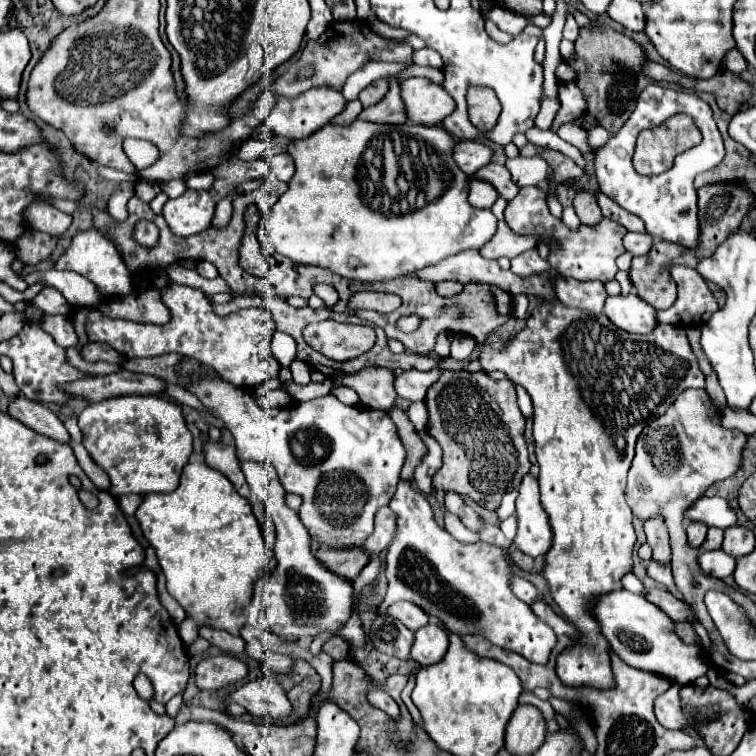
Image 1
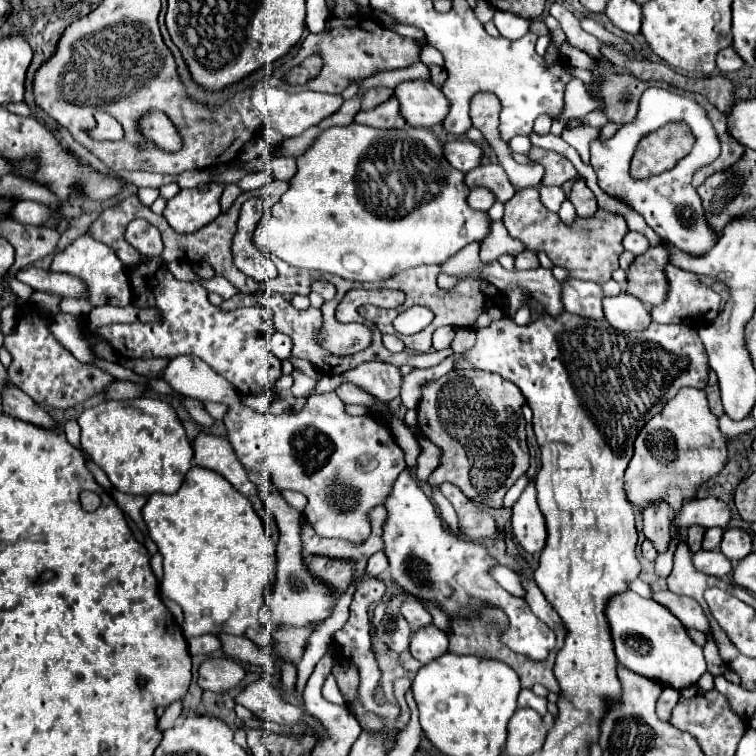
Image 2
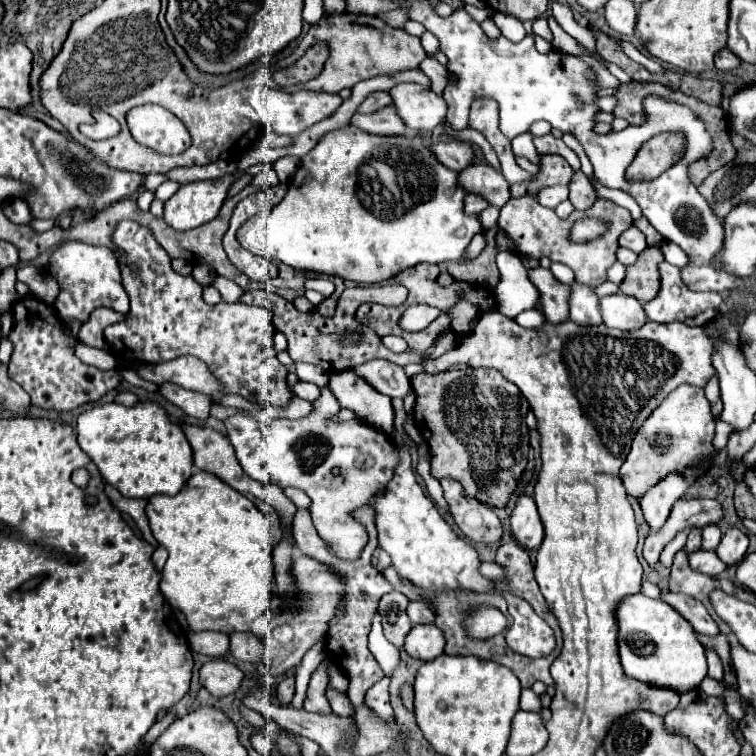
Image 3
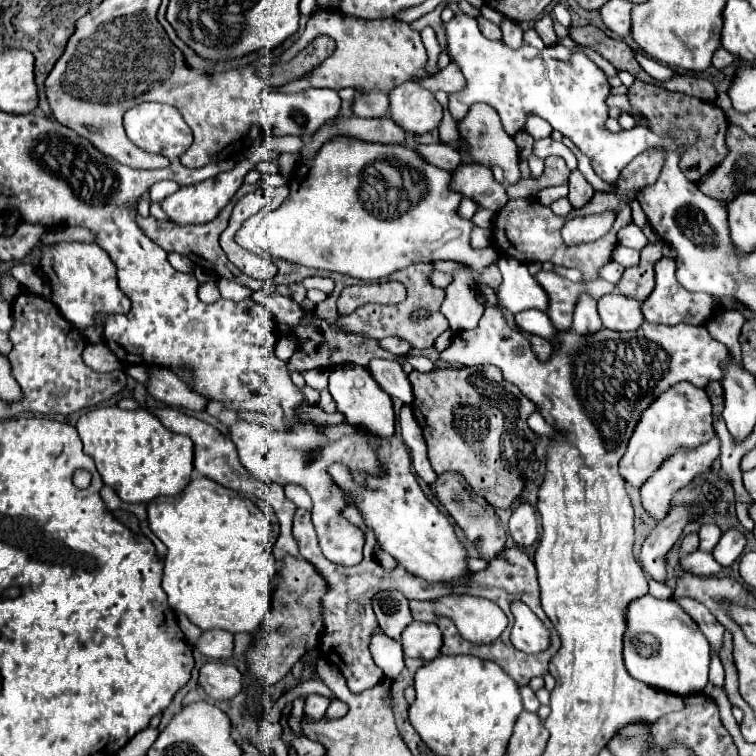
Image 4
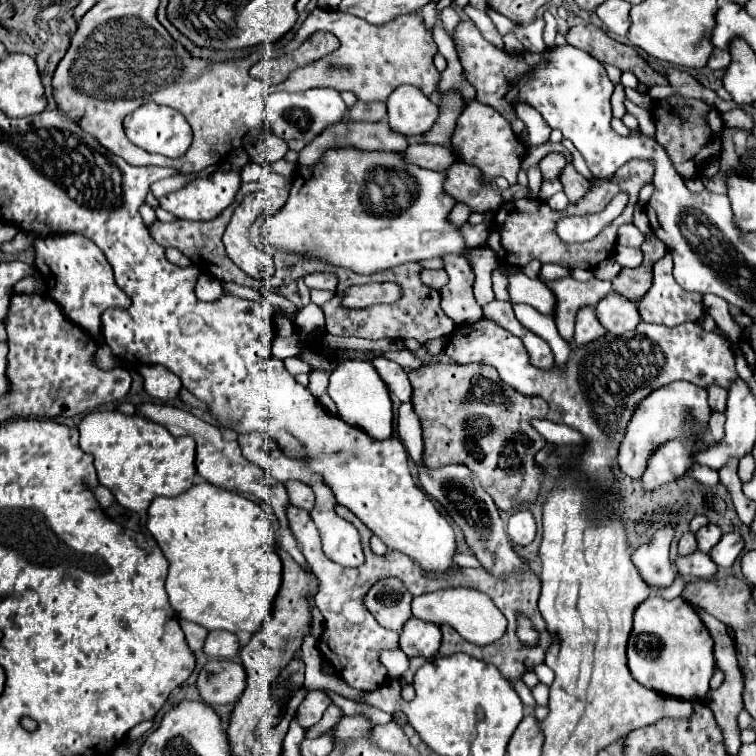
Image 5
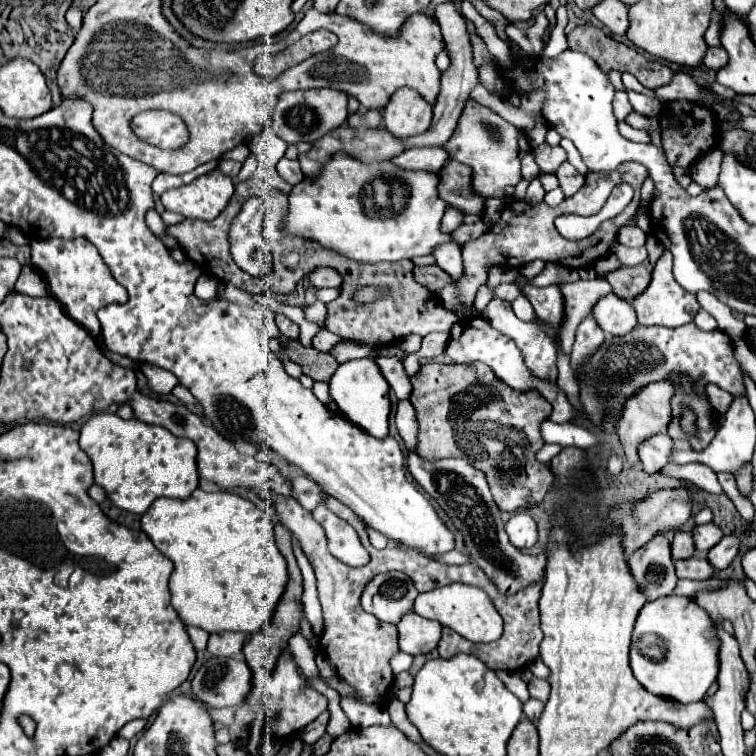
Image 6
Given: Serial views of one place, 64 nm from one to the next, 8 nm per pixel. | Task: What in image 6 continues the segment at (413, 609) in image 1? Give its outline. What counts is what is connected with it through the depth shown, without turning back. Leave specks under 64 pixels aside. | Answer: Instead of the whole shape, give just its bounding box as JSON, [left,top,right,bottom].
[414,584,502,642]

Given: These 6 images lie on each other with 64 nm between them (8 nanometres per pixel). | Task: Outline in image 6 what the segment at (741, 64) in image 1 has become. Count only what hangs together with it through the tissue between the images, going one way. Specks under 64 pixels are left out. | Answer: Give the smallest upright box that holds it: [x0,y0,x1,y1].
[702,46,728,70]

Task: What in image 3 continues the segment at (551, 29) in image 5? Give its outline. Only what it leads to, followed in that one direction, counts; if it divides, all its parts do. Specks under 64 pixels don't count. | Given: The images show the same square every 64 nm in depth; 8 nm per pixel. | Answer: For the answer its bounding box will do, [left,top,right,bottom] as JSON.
[532,16,552,42]

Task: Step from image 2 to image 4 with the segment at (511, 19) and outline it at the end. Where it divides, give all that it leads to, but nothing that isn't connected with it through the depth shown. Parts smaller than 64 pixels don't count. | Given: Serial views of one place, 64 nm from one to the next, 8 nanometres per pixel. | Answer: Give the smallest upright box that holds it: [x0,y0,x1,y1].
[502,18,522,50]

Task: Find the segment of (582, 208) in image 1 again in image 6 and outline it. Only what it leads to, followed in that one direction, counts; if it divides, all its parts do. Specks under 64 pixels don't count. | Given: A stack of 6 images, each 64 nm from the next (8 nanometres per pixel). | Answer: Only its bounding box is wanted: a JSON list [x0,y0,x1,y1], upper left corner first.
[556,162,584,196]

